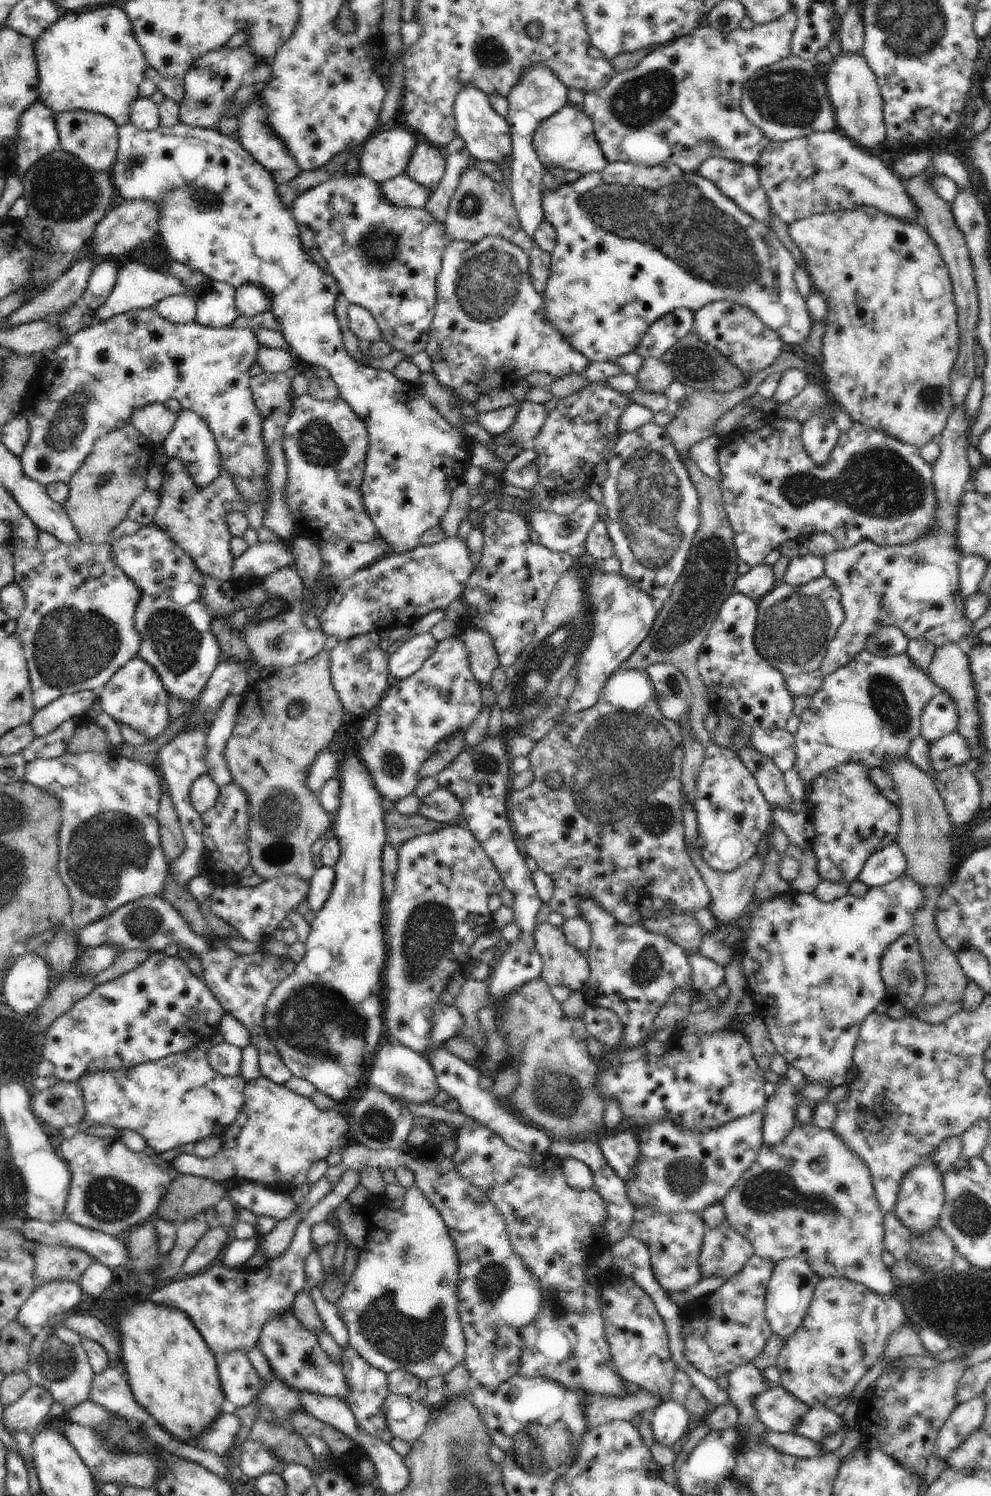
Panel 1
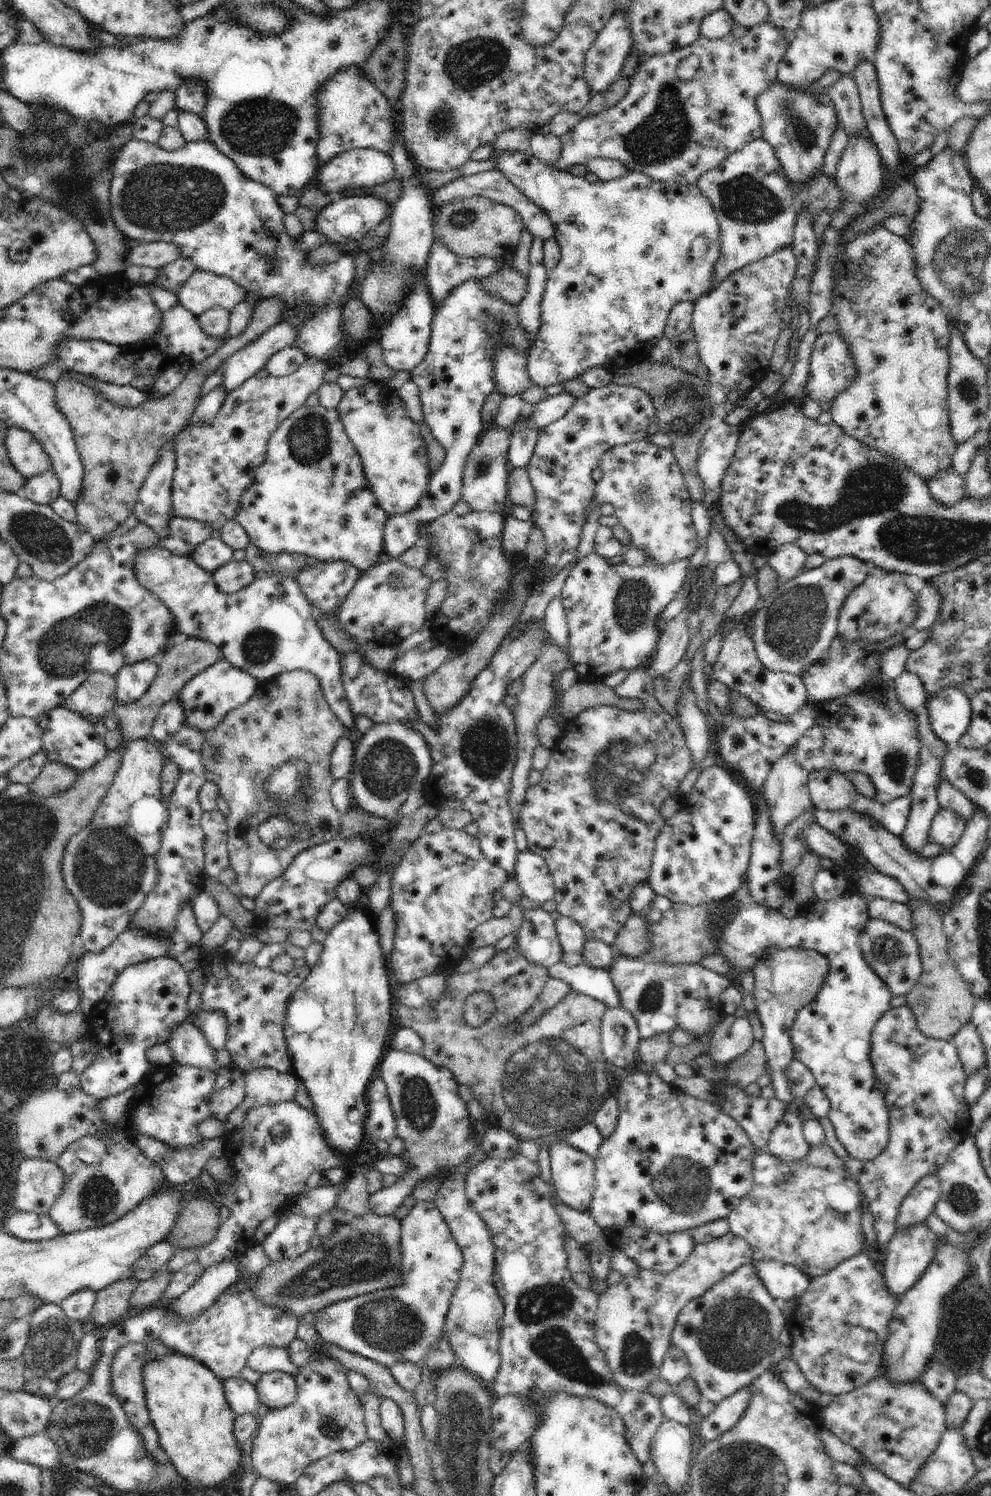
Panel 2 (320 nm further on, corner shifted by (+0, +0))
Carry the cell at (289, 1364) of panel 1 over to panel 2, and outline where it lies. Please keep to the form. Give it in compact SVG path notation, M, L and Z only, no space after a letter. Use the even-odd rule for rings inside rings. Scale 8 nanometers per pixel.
M267 1346L256 1348L246 1362L246 1367L260 1372L260 1374L268 1374L270 1372L281 1371L286 1374L296 1376L298 1374L298 1366L292 1364L290 1354L287 1347Z

